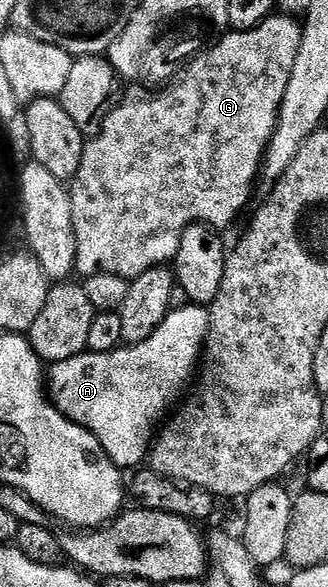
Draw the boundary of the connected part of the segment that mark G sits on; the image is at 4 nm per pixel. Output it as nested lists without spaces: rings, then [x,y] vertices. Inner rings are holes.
[[[277,17],[265,18],[250,30],[233,30],[221,36],[221,39],[206,54],[199,55],[198,53],[192,59],[194,62],[185,71],[182,69],[164,87],[166,90],[162,94],[155,95],[150,102],[125,102],[122,106],[114,105],[106,113],[100,132],[86,141],[79,172],[71,180],[71,212],[75,224],[75,264],[78,275],[114,274],[130,280],[138,278],[143,272],[156,266],[165,266],[176,259],[181,247],[181,237],[188,226],[197,223],[214,228],[229,226],[240,214],[241,208],[249,200],[249,193],[253,190],[253,177],[255,179],[258,177],[261,159],[265,157],[265,148],[269,145],[269,138],[277,127],[277,113],[281,107],[283,92],[287,88],[289,69],[293,66],[295,44],[301,40],[302,27],[298,23],[296,26],[293,23],[296,21],[292,17]]]

